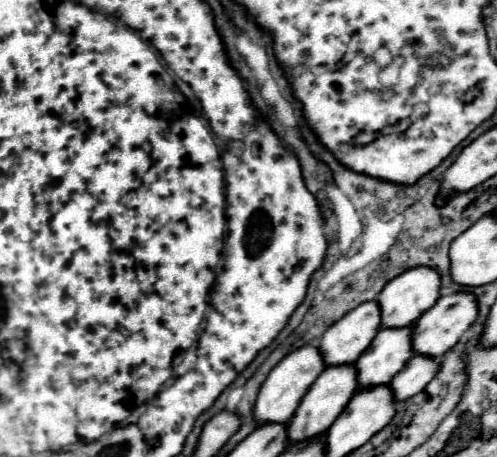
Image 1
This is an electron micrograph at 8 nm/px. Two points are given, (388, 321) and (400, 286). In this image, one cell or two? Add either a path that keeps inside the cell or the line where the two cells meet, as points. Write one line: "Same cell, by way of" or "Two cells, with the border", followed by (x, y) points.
Same cell, by way of (396, 319)

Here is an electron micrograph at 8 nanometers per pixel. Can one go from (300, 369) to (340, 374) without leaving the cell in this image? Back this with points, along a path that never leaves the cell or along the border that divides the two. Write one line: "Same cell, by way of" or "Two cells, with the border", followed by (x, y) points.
Two cells, with the border (289, 422), (291, 417), (295, 415), (295, 411), (299, 408), (303, 397), (307, 395), (311, 385), (323, 373), (326, 366)

